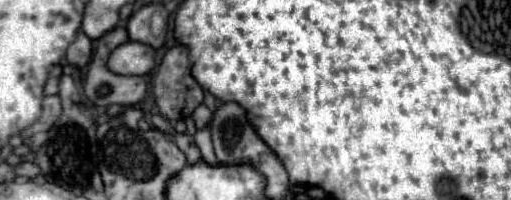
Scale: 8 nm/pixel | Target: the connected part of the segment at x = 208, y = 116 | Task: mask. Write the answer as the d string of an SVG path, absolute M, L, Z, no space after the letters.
M200 104L200 106L194 110L192 118L194 118L196 128L198 128L198 130L202 130L202 128L210 126L210 122L212 122L212 112L210 112L210 110L208 110L204 104Z

